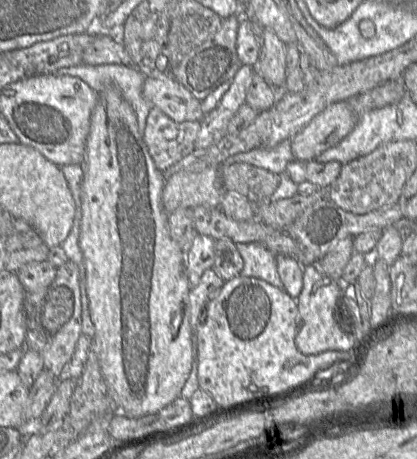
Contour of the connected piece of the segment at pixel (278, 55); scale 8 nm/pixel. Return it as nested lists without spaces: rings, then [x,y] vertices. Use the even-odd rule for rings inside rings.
[[[263,29],[263,42],[257,62],[252,66],[254,73],[273,87],[285,88],[286,51],[285,43],[271,30]]]

